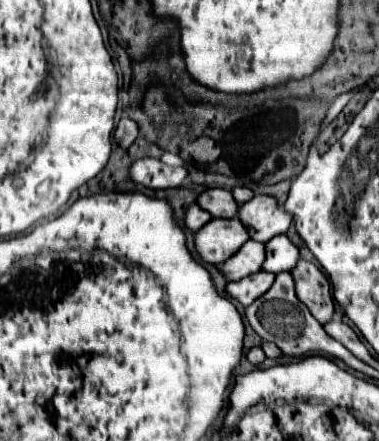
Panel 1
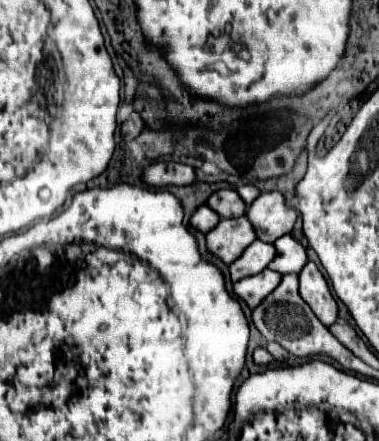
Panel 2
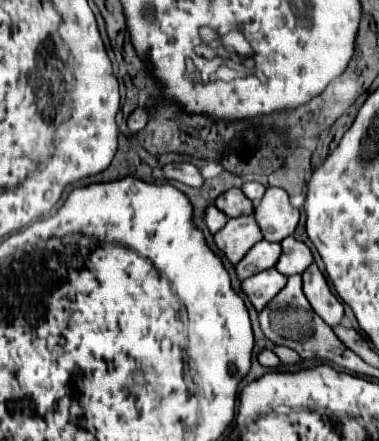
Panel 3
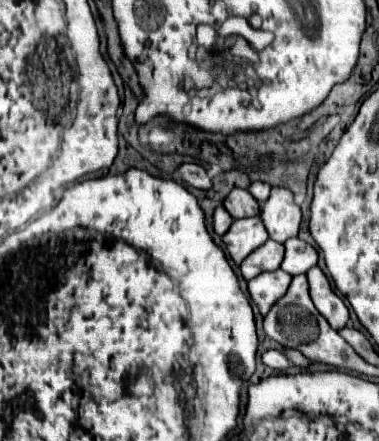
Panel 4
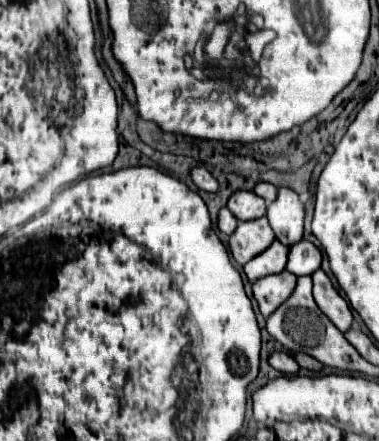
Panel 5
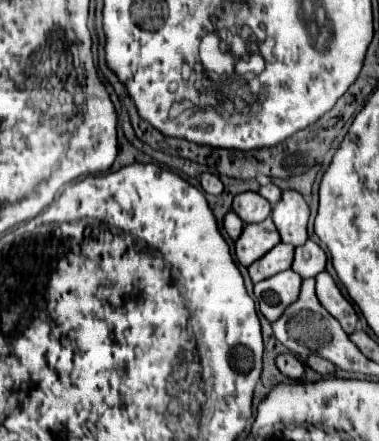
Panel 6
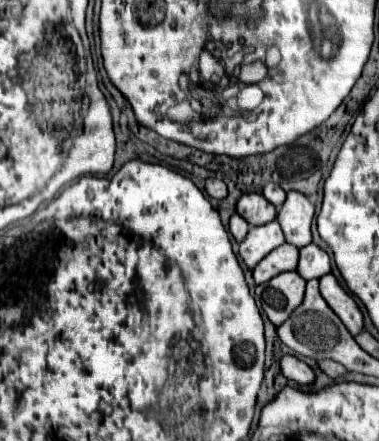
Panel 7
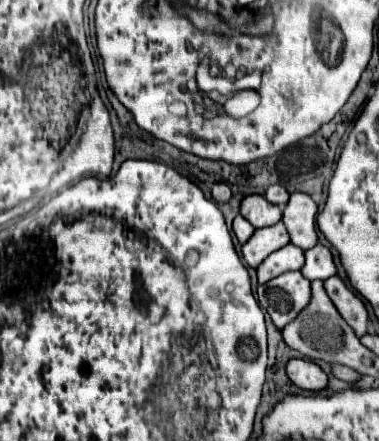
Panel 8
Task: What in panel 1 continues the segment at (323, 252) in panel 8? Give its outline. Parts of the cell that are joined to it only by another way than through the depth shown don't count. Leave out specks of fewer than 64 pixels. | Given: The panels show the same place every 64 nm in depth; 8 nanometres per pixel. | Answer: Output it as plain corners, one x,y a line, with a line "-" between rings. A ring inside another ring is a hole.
280,234
266,242
268,260
264,262
264,270
268,272
286,272
292,270
300,258
300,250
288,240
286,234

